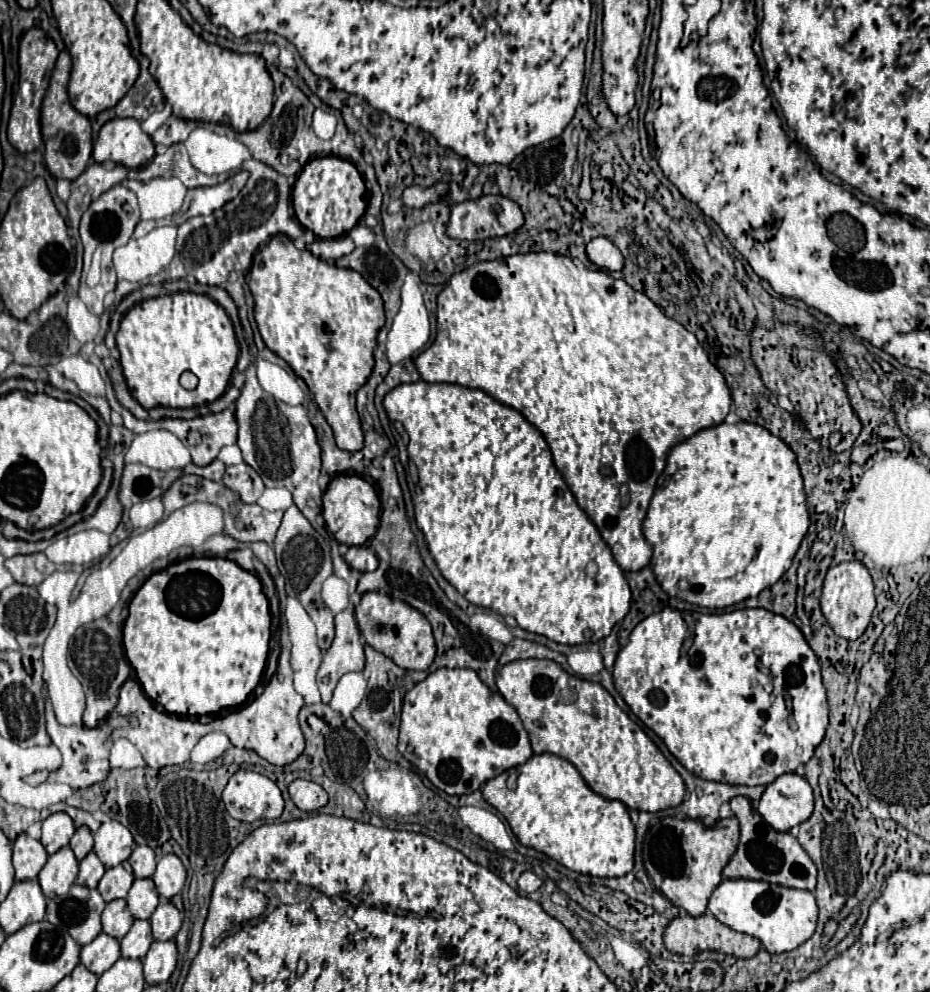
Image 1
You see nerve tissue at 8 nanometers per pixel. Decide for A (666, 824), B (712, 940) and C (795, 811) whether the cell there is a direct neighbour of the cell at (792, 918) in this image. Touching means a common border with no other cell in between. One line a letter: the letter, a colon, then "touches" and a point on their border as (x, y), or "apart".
A: touches (712, 893)
B: touches (734, 929)
C: apart

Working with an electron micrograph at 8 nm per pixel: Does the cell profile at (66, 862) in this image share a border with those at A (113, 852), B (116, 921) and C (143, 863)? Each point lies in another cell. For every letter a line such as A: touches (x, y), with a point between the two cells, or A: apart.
A: apart
B: apart
C: apart

